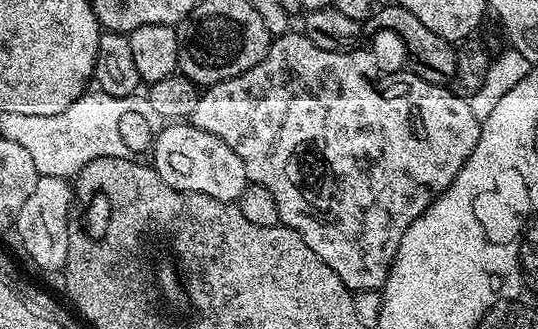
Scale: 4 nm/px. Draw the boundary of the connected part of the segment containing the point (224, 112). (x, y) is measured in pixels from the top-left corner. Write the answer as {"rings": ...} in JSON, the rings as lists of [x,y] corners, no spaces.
{"rings":[[[291,31],[283,33],[281,37],[271,40],[270,50],[264,55],[264,59],[260,59],[260,63],[256,63],[256,67],[252,67],[248,71],[244,71],[240,75],[236,75],[232,79],[224,79],[217,81],[215,85],[205,86],[198,94],[198,102],[196,108],[192,110],[192,115],[188,118],[189,124],[200,127],[200,131],[208,131],[212,135],[216,135],[220,139],[224,139],[224,143],[228,143],[228,147],[232,147],[232,151],[236,151],[236,155],[240,155],[240,163],[244,163],[244,171],[246,172],[247,182],[259,185],[260,187],[268,187],[268,191],[272,191],[272,199],[276,199],[276,207],[278,208],[278,220],[281,224],[286,225],[289,229],[294,229],[300,235],[300,239],[304,239],[304,243],[308,243],[308,247],[312,247],[312,251],[316,251],[316,255],[320,255],[320,259],[324,259],[324,263],[328,263],[328,267],[332,267],[332,271],[336,271],[336,275],[340,275],[342,282],[352,291],[372,292],[381,290],[385,285],[392,263],[396,259],[396,251],[400,247],[400,239],[404,239],[404,231],[408,231],[408,227],[412,227],[412,223],[424,210],[434,202],[434,198],[439,197],[446,188],[452,183],[452,179],[456,179],[456,175],[460,171],[460,167],[464,167],[464,163],[468,159],[468,155],[472,155],[472,151],[476,151],[476,143],[480,139],[480,131],[482,130],[482,122],[476,119],[476,115],[472,115],[472,107],[469,100],[464,97],[457,97],[450,88],[445,85],[433,85],[424,79],[420,79],[415,73],[403,71],[403,73],[389,73],[386,69],[378,66],[378,61],[370,53],[365,53],[365,48],[359,47],[351,53],[337,53],[336,51],[323,51],[322,48],[316,47],[316,43],[312,43],[312,39],[308,39],[305,33],[301,31]]]}

